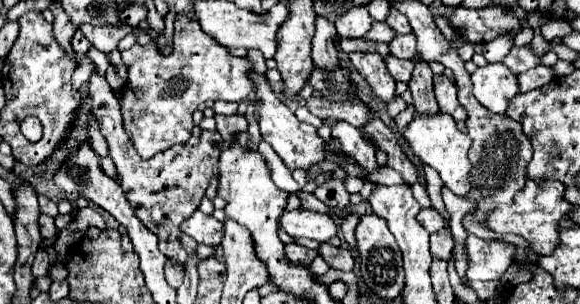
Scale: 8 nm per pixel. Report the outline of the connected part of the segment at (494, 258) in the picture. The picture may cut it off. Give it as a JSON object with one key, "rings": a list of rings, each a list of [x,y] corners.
{"rings":[[[467,235],[467,253],[469,253],[469,281],[495,281],[501,279],[507,267],[513,263],[515,247],[501,241],[483,241],[473,235]]]}

